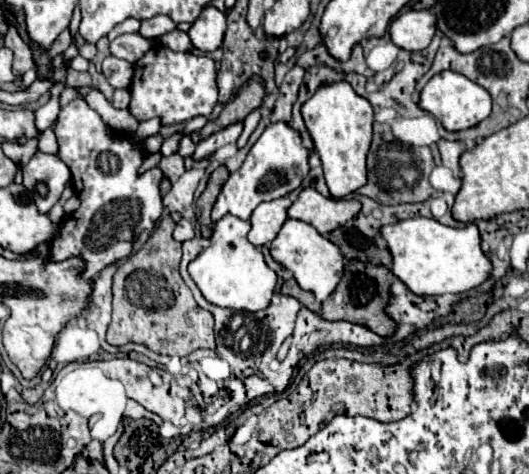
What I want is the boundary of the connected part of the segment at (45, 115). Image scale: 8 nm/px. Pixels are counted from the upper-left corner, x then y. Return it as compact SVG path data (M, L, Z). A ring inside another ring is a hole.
M53 85L53 89L51 89L51 99L43 105L43 107L39 107L37 111L35 111L35 127L37 127L37 133L43 133L45 129L51 126L51 123L57 119L57 115L59 115L59 93L63 91L61 89L63 85Z

